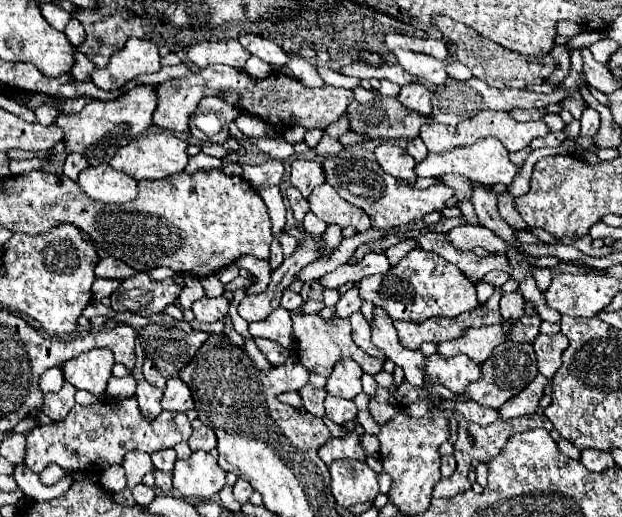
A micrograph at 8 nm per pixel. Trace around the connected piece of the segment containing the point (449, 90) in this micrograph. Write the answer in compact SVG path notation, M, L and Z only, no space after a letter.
M475 77L467 79L467 81L455 81L455 79L447 79L443 85L437 87L435 95L431 97L431 105L433 105L433 113L431 119L437 123L447 123L447 125L457 125L459 121L465 121L469 117L475 117L479 111L485 109L497 109L497 111L511 111L511 109L543 109L547 105L553 103L561 103L565 99L565 91L555 91L549 95L543 93L535 93L529 89L495 89L489 87L485 81L479 81Z

